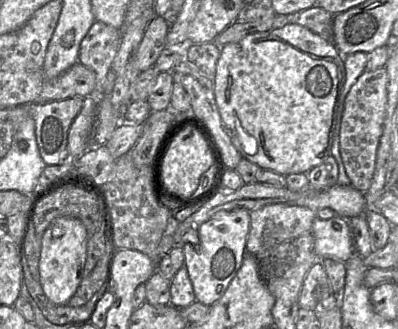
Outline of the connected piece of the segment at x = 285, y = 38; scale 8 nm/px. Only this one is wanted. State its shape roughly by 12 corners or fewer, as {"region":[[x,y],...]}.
{"region":[[293,23],[221,46],[215,102],[262,169],[331,154],[343,55]]}

